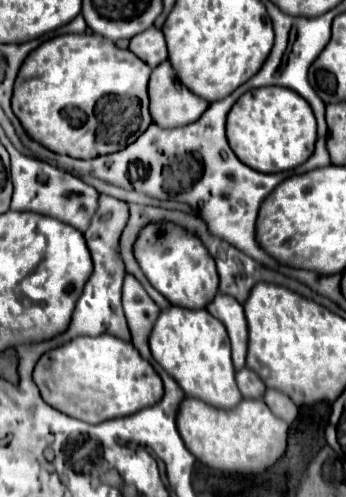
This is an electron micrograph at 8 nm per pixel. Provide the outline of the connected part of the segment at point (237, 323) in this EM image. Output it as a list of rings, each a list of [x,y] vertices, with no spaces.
[[[218,292],[214,296],[214,300],[206,306],[206,310],[212,312],[212,316],[216,316],[228,330],[228,336],[230,336],[230,342],[232,342],[234,368],[236,370],[244,368],[246,346],[248,346],[248,330],[246,330],[246,318],[244,318],[242,304],[236,298]]]

